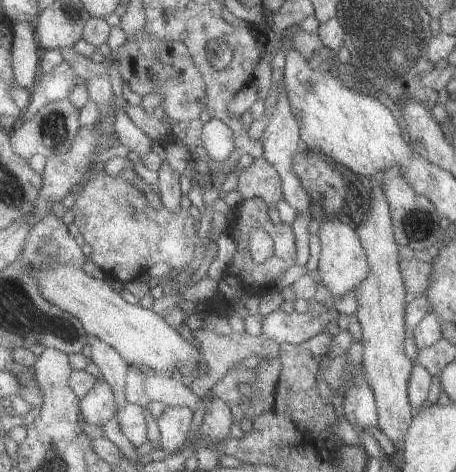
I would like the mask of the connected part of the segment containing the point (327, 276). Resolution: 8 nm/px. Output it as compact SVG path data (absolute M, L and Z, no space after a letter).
M324 216L319 221L321 227L317 234L321 241L321 261L319 272L325 285L332 295L344 297L346 294L355 291L371 276L371 262L368 260L367 250L363 241L360 240L357 228L342 222L338 216Z

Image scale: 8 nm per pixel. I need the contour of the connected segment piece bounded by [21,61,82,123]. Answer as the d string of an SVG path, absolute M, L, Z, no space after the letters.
M70 62L60 64L51 74L44 75L31 91L30 106L24 111L21 123L30 122L48 104L58 100L70 99L72 92L82 83Z

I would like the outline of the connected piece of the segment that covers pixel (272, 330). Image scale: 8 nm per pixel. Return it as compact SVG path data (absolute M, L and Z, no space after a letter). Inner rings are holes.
M283 308L281 310L276 310L276 312L272 312L272 314L267 315L266 318L264 318L263 334L266 338L276 340L281 346L285 343L300 345L315 338L318 334L324 333L332 322L339 323L339 321L340 312L335 309L327 310L327 312L323 314L316 314L314 312L300 314L300 312L295 310L293 312L288 312Z

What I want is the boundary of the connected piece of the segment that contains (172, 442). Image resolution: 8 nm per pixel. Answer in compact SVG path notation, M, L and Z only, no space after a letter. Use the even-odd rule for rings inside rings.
M167 406L159 420L161 446L165 449L167 456L182 451L184 444L189 442L194 411L188 406Z

